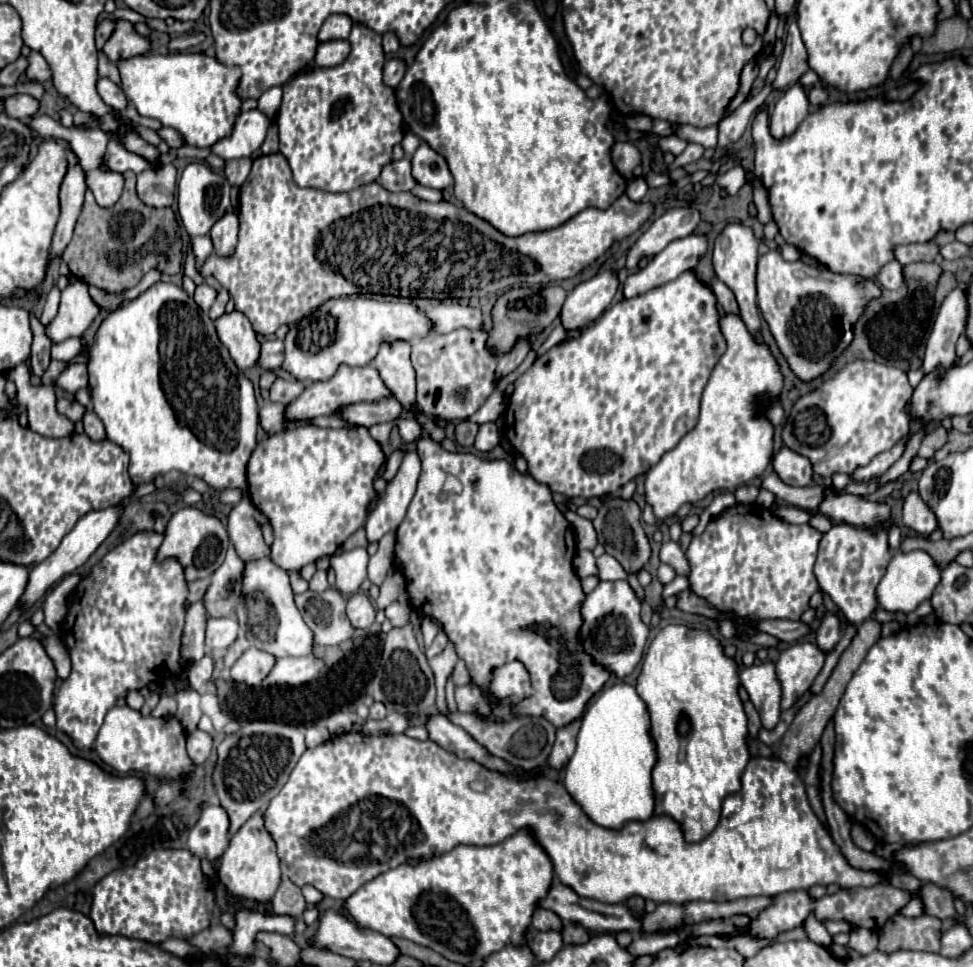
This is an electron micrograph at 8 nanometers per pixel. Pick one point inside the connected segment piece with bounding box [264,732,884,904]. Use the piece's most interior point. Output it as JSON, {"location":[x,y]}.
{"location":[352,803]}

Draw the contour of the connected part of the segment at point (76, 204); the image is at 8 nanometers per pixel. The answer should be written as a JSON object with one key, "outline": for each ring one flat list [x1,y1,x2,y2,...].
{"outline":[[72,166,68,170,64,182,62,182,62,188,60,188,60,208,62,208,62,212,60,212,60,220,58,220,56,230,54,230,52,246,48,250,48,262,52,262,54,258,60,258,64,248,72,240,72,230,74,230,78,214,82,210,84,192,86,192,86,182,84,182,82,168]]}

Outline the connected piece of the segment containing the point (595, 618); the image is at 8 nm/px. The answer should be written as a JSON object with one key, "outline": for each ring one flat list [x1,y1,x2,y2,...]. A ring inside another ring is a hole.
{"outline":[[626,580,600,582,596,590,592,590,586,596,582,604,582,616,582,640,586,652,594,658,594,662,600,662,616,676,628,676,634,670,634,666,642,660,650,632,650,628,640,620,640,602,634,596,630,584]]}

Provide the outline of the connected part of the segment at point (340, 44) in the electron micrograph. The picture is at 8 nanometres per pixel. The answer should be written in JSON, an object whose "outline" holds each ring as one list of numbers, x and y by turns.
{"outline":[[330,40,322,42,316,52,316,64,322,68,334,68,346,60,350,54,350,42,348,40]]}

